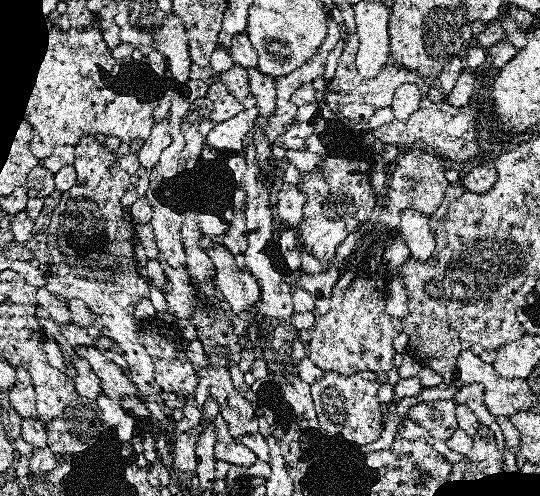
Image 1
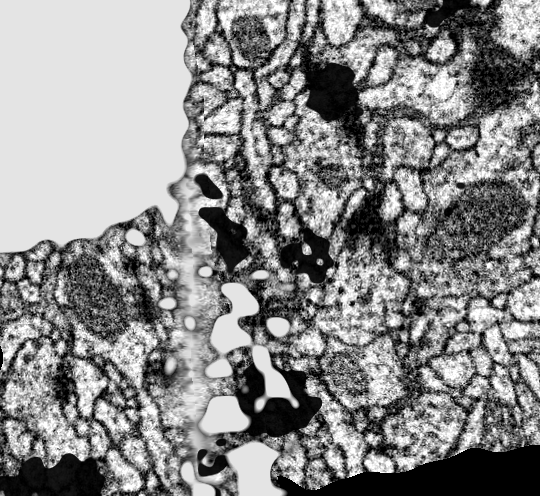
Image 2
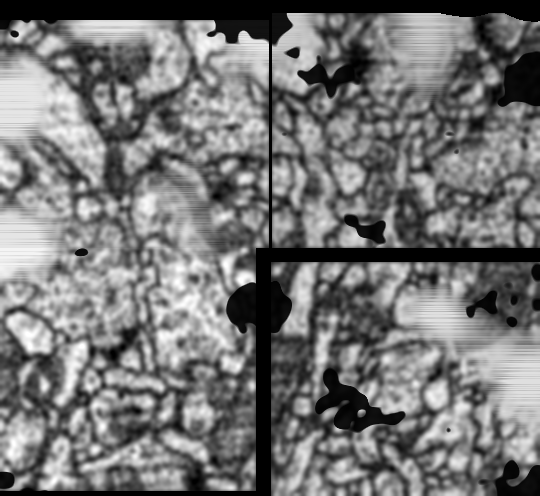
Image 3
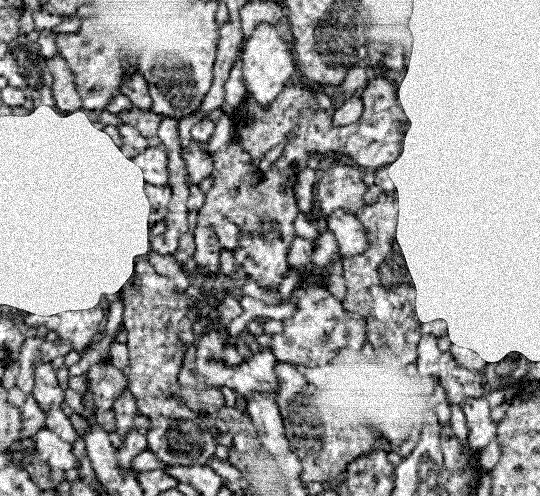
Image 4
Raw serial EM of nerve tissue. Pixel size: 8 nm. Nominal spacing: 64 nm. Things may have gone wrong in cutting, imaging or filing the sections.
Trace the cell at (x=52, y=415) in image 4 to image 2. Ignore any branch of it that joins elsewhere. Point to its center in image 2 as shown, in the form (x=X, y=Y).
(x=132, y=449)

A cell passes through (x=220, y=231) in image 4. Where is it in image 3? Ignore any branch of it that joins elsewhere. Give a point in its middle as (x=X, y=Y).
(x=280, y=225)

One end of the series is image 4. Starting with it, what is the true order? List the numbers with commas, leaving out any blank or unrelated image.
4, 2, 1, 3

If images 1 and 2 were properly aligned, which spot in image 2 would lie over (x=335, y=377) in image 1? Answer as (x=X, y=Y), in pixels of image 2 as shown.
(x=344, y=344)

